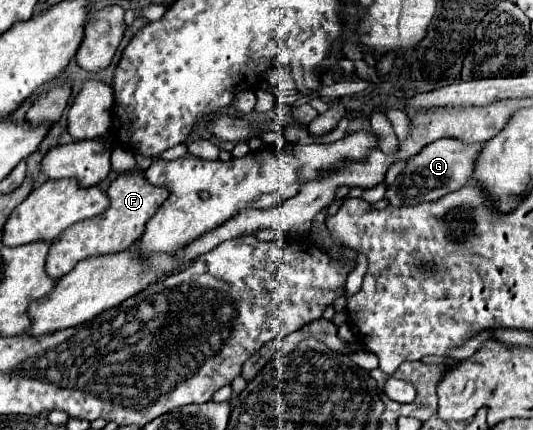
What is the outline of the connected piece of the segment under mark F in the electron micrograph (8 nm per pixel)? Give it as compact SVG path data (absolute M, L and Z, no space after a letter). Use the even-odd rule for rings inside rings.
M142 173L118 175L118 179L112 181L106 193L110 197L110 205L100 217L92 217L90 221L80 221L72 225L72 229L66 229L56 241L52 241L46 257L46 273L52 279L64 277L82 259L126 251L130 245L134 245L140 239L146 221L160 209L164 199L168 199L168 191L164 187L148 185Z

